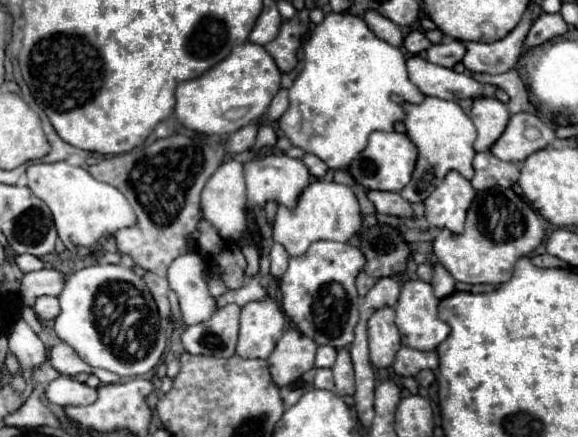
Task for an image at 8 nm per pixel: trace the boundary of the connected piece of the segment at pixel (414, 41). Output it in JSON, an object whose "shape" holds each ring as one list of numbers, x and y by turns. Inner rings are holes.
{"shape":[[414,30,414,32,410,32,410,34,404,38,404,48,406,48,410,54,420,54,420,52,424,52,424,50,430,48,430,40,424,36,424,32]]}

